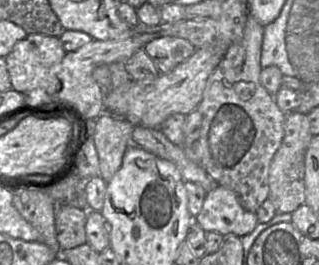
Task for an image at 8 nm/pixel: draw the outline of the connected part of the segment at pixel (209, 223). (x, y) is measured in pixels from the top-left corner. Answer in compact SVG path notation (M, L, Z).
M218 184L206 193L202 209L194 220L205 232L214 231L224 238L243 237L258 224L256 213L245 210L233 191Z

